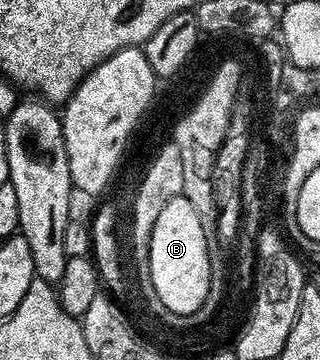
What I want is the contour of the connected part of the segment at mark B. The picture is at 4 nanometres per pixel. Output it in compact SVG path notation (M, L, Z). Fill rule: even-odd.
M183 195L165 202L165 210L153 225L149 242L149 270L153 276L153 290L175 315L193 315L202 307L210 286L209 250L206 249L207 235L201 218L193 205Z

